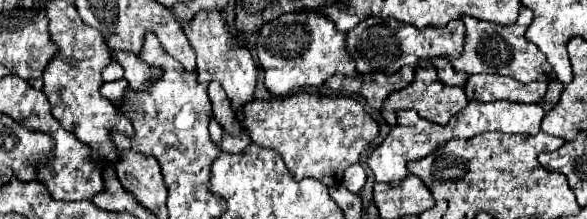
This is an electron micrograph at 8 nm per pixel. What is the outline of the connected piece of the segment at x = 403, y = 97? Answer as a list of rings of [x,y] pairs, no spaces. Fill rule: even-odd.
[[[423,60],[423,62],[417,62],[417,72],[415,72],[413,82],[409,86],[405,86],[403,90],[391,92],[385,98],[383,108],[381,108],[381,116],[389,126],[395,126],[397,124],[397,118],[395,118],[397,110],[417,110],[421,118],[427,118],[437,124],[447,124],[449,118],[453,118],[465,106],[467,106],[467,98],[465,98],[463,88],[461,86],[447,86],[447,84],[439,82],[435,66],[429,60]]]

